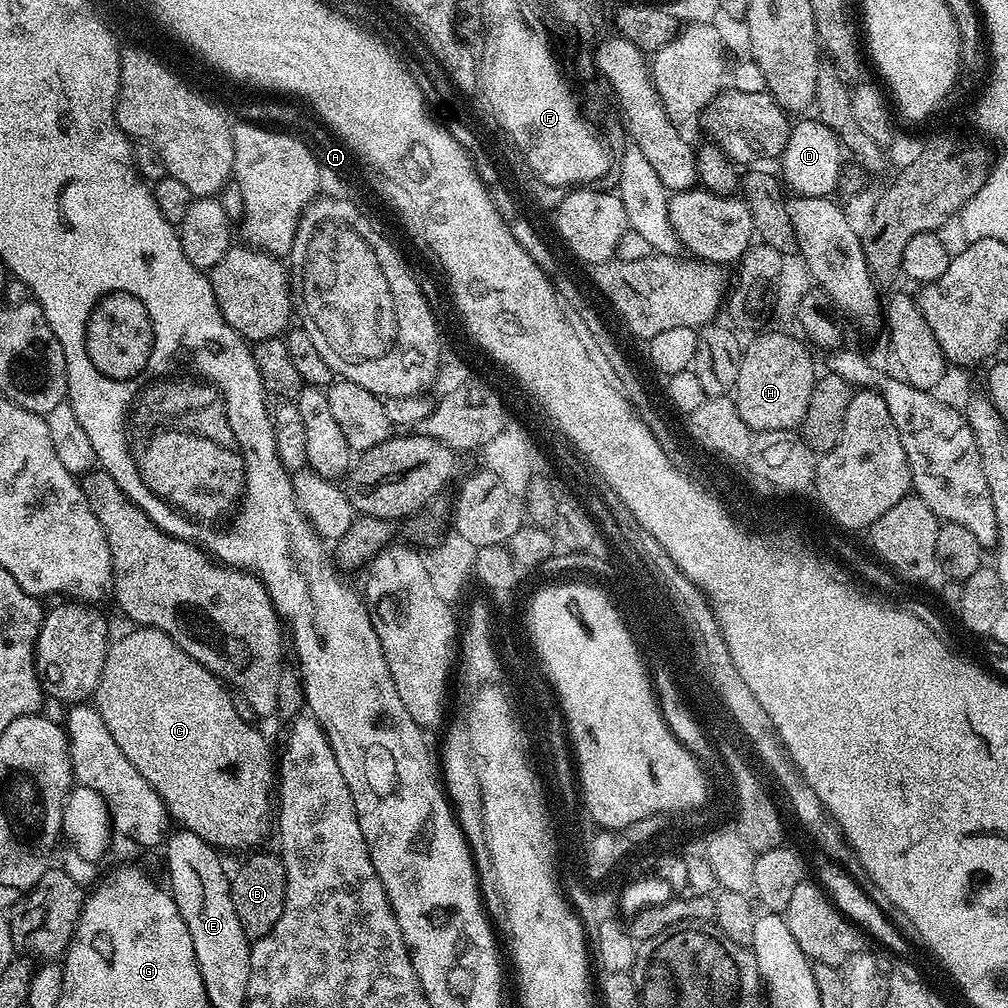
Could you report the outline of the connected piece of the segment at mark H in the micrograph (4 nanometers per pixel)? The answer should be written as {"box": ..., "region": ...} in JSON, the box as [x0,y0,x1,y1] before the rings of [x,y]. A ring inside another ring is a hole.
{"box":[734,332,818,433],"region":[[[768,332],[749,344],[747,341],[743,350],[734,389],[734,399],[738,414],[742,414],[742,422],[746,422],[753,433],[799,429],[804,423],[806,406],[810,406],[810,394],[818,379],[816,364],[811,356],[813,353],[805,341],[800,338],[795,340],[784,332]]]}

